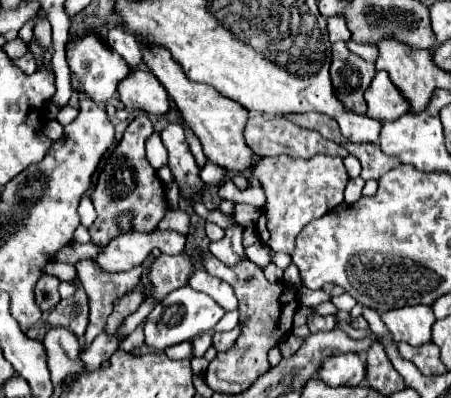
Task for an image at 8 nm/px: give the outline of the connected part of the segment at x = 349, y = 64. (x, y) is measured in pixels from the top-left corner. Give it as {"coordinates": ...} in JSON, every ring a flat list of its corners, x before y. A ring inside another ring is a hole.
{"coordinates":[[346,42,332,44,332,66,330,78,338,100,356,114,366,112,364,90,372,82,376,74,374,64,356,56,348,50]]}

